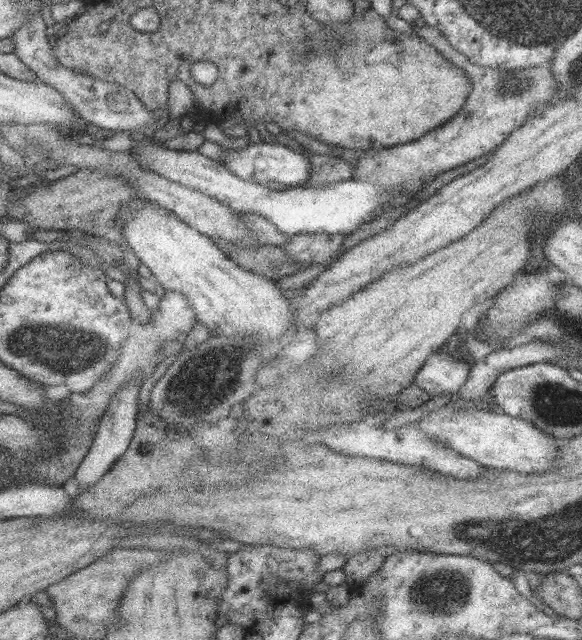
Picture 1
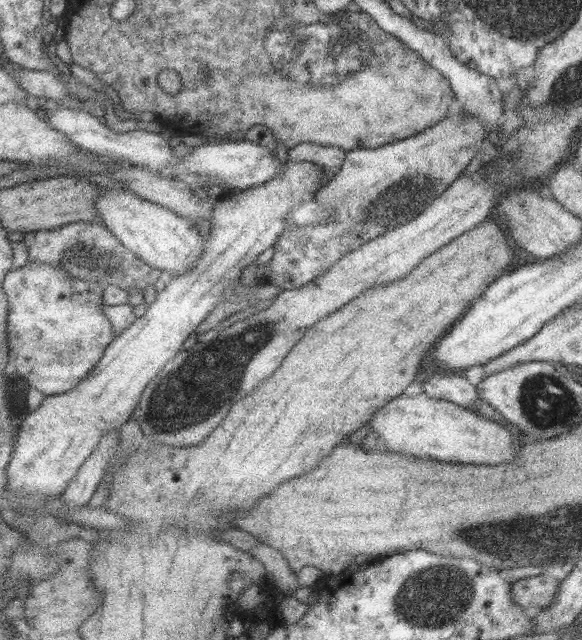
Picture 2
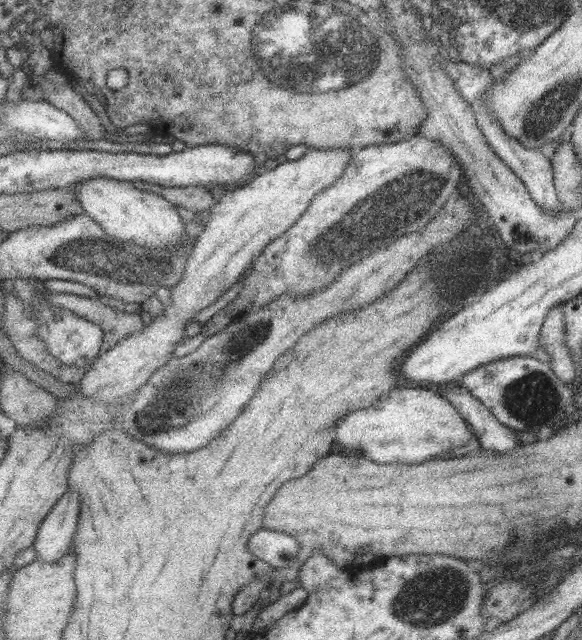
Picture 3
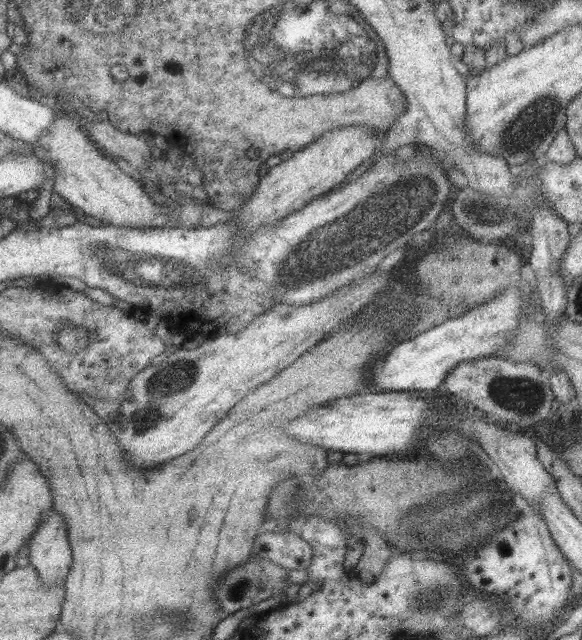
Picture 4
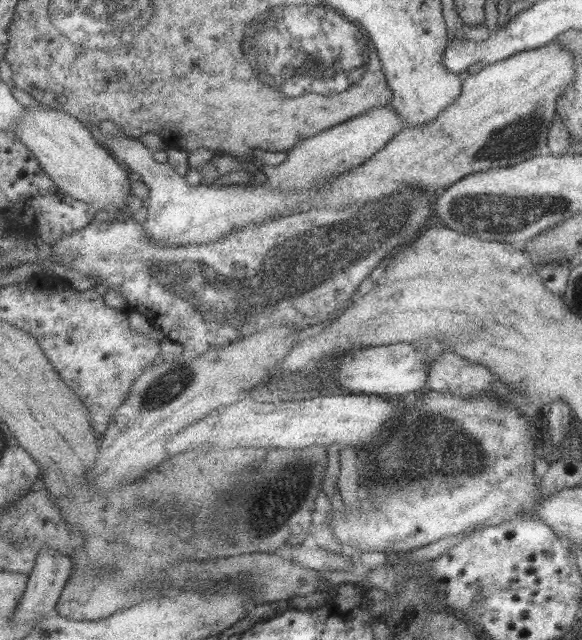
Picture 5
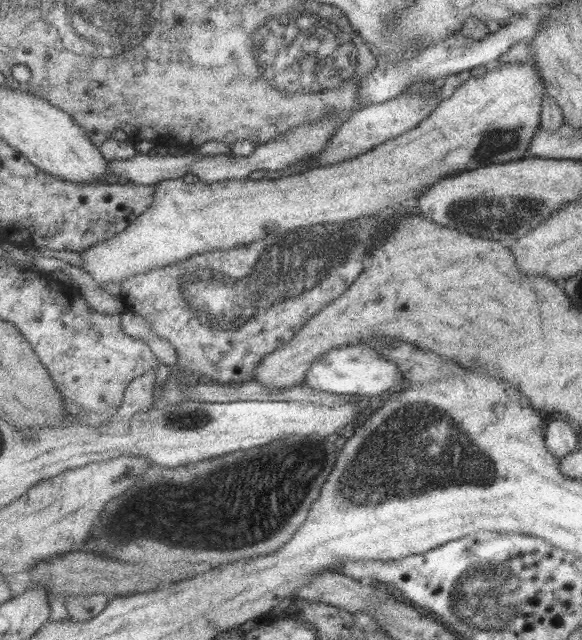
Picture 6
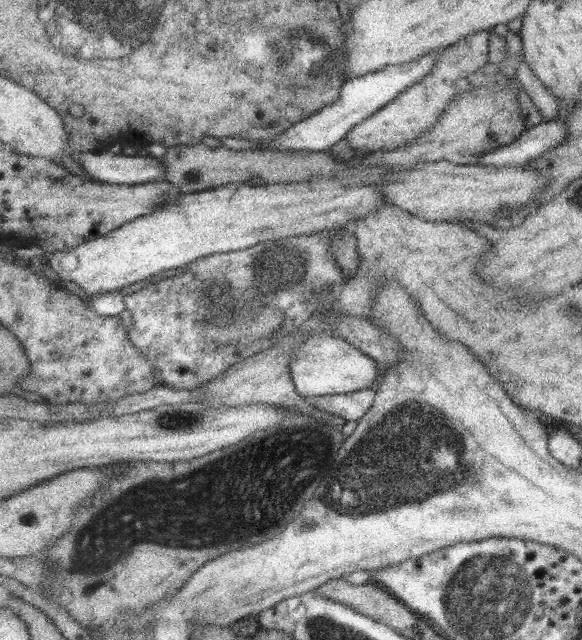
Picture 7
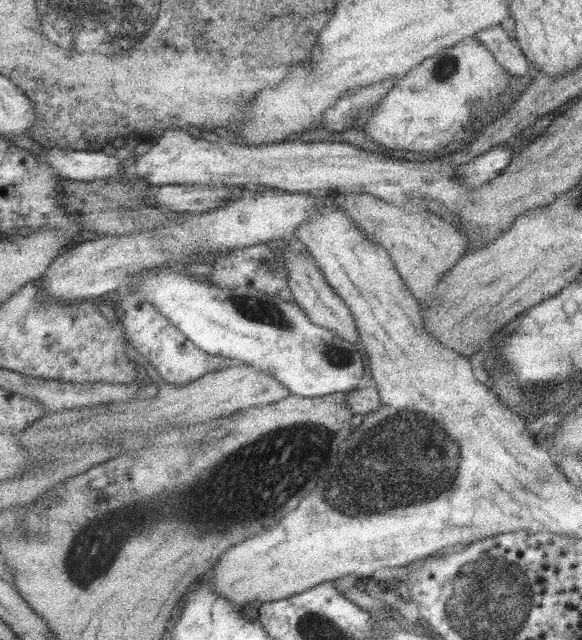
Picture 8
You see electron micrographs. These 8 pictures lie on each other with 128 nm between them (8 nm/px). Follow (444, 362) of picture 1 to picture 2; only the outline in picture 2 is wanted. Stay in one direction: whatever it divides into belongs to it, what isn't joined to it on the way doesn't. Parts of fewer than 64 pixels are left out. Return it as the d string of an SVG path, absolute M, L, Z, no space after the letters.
M437 369L424 383L422 391L431 398L443 399L470 409L477 402L478 394L476 386L470 384L463 373Z

